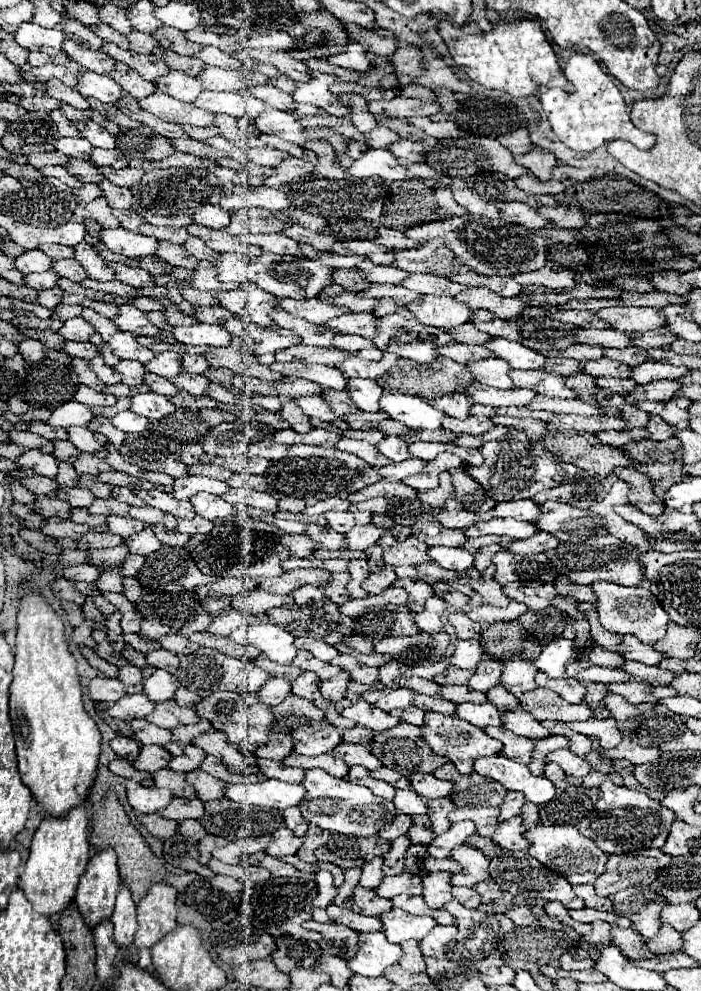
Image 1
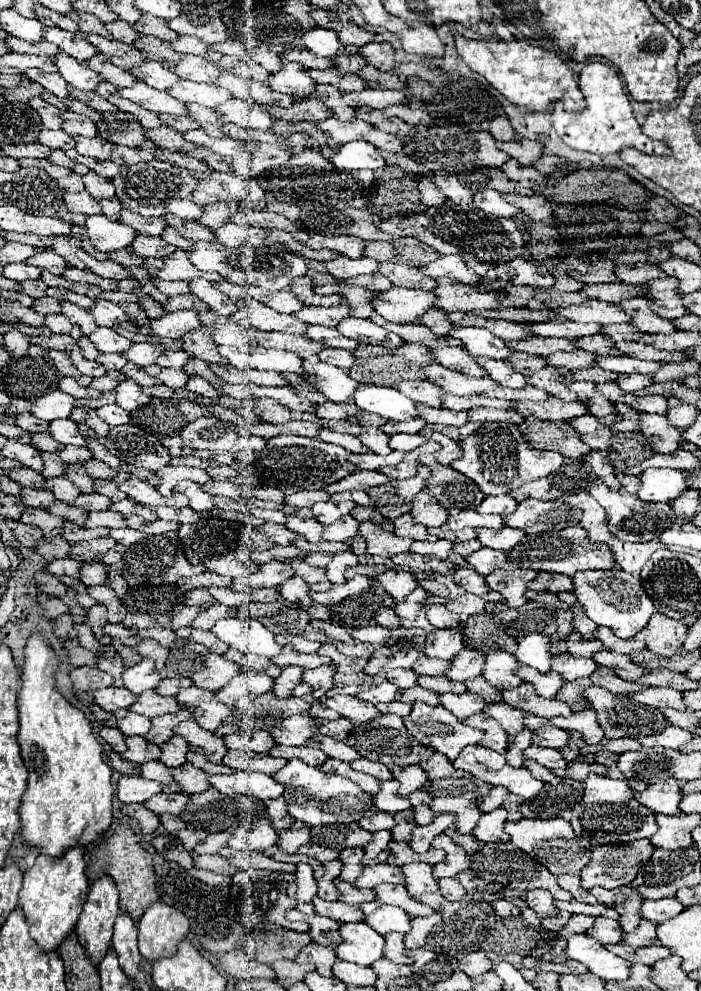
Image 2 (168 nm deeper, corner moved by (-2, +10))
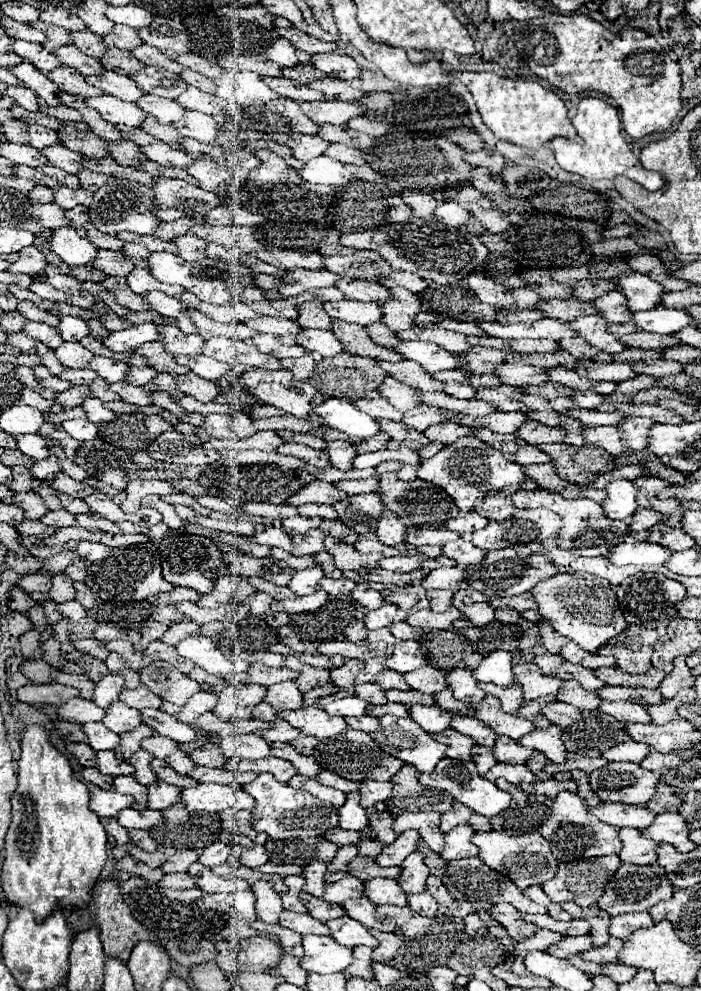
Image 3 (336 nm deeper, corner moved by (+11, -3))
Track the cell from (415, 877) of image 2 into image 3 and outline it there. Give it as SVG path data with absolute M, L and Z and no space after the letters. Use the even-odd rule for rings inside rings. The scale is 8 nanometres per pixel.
M368 879L364 883L364 895L376 905L406 905L406 893L396 879Z

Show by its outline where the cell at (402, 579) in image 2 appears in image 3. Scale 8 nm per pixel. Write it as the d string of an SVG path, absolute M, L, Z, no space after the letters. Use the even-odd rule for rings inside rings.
M358 583L352 591L352 599L356 599L362 607L366 607L368 611L378 609L384 605L384 597L380 595L380 591L368 587L368 583Z

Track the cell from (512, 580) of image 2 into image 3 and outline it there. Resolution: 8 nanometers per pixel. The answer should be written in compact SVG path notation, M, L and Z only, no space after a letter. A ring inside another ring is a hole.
M460 589L452 597L452 605L464 613L464 617L474 623L476 627L482 627L494 619L494 609L488 605L486 595L474 591L474 589Z

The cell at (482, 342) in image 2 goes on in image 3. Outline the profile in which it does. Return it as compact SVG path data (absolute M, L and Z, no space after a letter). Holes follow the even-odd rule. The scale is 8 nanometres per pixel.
M402 341L400 345L394 347L394 351L400 353L404 359L418 363L428 373L436 373L442 369L456 369L458 365L456 357L452 357L440 345L428 341Z

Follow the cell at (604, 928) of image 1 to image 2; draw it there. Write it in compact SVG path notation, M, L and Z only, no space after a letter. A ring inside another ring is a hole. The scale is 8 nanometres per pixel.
M583 914L573 916L573 918L559 930L559 936L567 940L567 938L573 936L573 934L585 934L585 932L593 926L593 922L595 922L593 916L583 916Z

